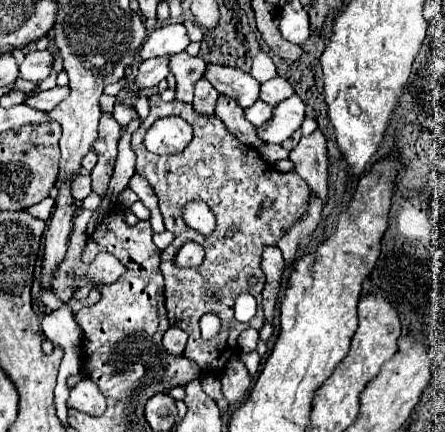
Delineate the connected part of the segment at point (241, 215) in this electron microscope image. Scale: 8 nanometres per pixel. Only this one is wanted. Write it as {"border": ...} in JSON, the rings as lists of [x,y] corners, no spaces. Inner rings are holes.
{"border":[[[151,95],[149,97],[149,103],[151,103],[151,113],[143,120],[141,126],[135,133],[133,133],[133,139],[131,139],[131,147],[137,155],[137,165],[135,165],[135,171],[145,177],[149,181],[149,185],[153,187],[157,199],[159,199],[159,209],[161,209],[161,215],[163,215],[163,221],[165,221],[165,227],[167,231],[171,231],[175,235],[173,243],[163,251],[163,263],[161,263],[161,271],[163,271],[163,277],[165,277],[165,309],[167,309],[167,319],[169,319],[169,325],[173,327],[179,327],[183,331],[189,333],[189,341],[187,341],[187,347],[183,351],[183,357],[195,361],[203,373],[213,373],[213,375],[221,375],[227,367],[227,363],[239,353],[239,345],[237,345],[237,339],[241,335],[241,331],[253,327],[257,331],[263,329],[265,325],[265,315],[263,315],[263,309],[261,309],[261,291],[263,291],[263,271],[261,271],[261,253],[263,253],[263,247],[275,247],[277,241],[299,221],[307,215],[307,209],[309,209],[309,199],[311,199],[311,189],[307,187],[307,183],[295,173],[295,171],[289,171],[289,173],[279,173],[273,165],[269,165],[261,153],[253,147],[247,147],[243,145],[239,139],[235,139],[235,135],[231,135],[225,127],[223,127],[223,121],[213,117],[213,119],[205,119],[205,115],[199,115],[193,111],[193,107],[189,103],[181,103],[181,101],[171,101],[171,103],[165,103],[161,100],[159,95]],[[170,115],[179,115],[183,117],[191,127],[193,127],[193,139],[189,143],[189,147],[185,151],[181,151],[179,155],[155,155],[151,151],[145,149],[143,139],[146,131],[150,126],[161,117]],[[265,199],[271,199],[271,207],[265,209],[263,207],[263,201]],[[191,201],[203,201],[209,205],[209,209],[213,211],[215,219],[217,219],[217,225],[215,225],[215,231],[211,235],[201,235],[199,231],[187,227],[183,223],[183,207]],[[233,229],[233,235],[229,237],[227,231]],[[187,241],[195,241],[199,243],[203,249],[205,249],[205,259],[199,267],[195,269],[183,269],[183,267],[177,267],[173,263],[173,257],[175,253],[181,249],[181,245],[185,245]],[[249,277],[257,277],[257,283],[251,285],[249,283]],[[213,291],[219,291],[221,295],[221,301],[213,301],[209,295]],[[241,293],[251,293],[255,299],[257,299],[257,315],[247,321],[247,323],[239,323],[233,315],[233,305],[235,305],[235,299],[241,295]],[[205,313],[215,313],[219,319],[221,319],[221,331],[219,335],[215,335],[211,341],[203,341],[201,335],[199,335],[199,319],[201,315]]]}

